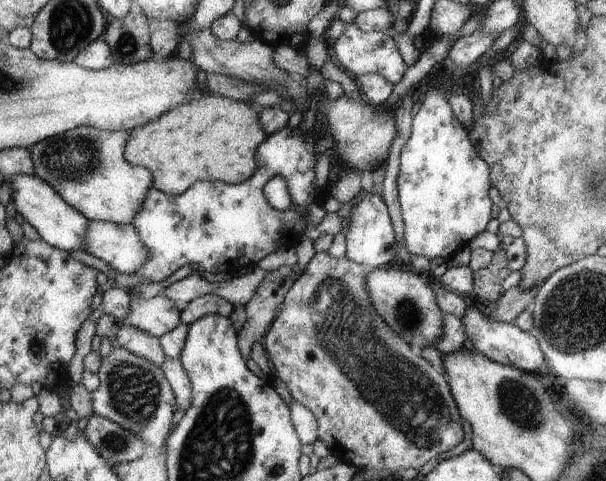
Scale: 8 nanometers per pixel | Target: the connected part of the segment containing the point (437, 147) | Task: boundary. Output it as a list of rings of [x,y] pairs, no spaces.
[[[428,84],[429,89],[426,92],[422,107],[418,111],[418,114],[414,116],[411,124],[410,138],[406,140],[402,152],[399,157],[399,172],[397,177],[398,202],[401,208],[402,219],[404,220],[404,247],[408,250],[409,254],[421,255],[428,258],[430,261],[435,258],[448,259],[452,257],[460,248],[469,245],[476,236],[479,236],[486,230],[486,224],[490,222],[492,214],[490,214],[490,208],[492,208],[492,200],[490,200],[490,188],[491,184],[491,168],[479,154],[475,151],[475,146],[472,144],[470,133],[459,121],[459,118],[455,116],[454,110],[451,109],[450,101],[447,99],[446,90],[444,87],[440,88],[434,84]]]

